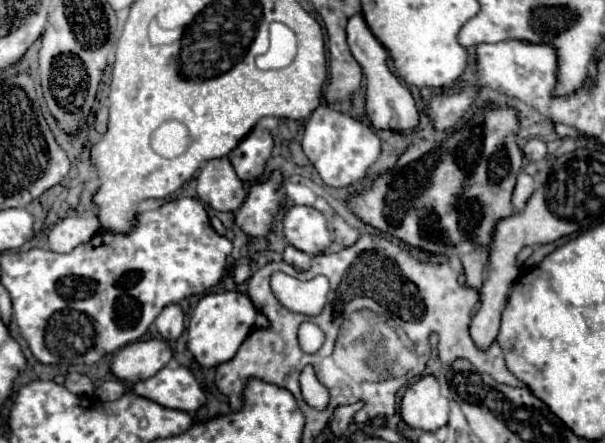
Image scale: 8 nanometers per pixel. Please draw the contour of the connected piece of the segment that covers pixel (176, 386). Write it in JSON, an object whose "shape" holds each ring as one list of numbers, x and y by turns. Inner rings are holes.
{"shape":[[162,367,158,375,142,383,132,383,128,389,162,407,186,413,200,409,206,401,204,391,186,367]]}

